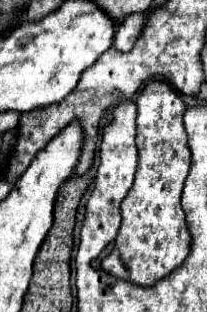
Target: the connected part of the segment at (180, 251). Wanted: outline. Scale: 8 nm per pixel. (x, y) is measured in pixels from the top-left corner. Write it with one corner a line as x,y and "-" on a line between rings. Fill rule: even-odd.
152,81
140,91
138,99
138,133
136,133
136,145
138,145
138,171
132,189
120,203
120,215
122,223
114,241
112,251
102,259
102,269
118,279
132,281
142,287
150,287
162,277
170,275
176,267
184,263
190,251
190,231
186,223
186,215
180,203
182,187
186,181
186,175
190,171
190,151
188,151
188,141
186,141
186,129
182,123
182,115
186,111
184,101
180,95
164,81

